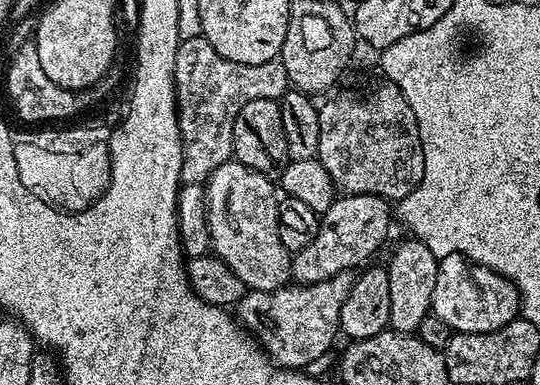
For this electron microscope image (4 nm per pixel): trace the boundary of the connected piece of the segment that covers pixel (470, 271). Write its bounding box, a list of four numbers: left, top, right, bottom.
[430,254,520,334]

